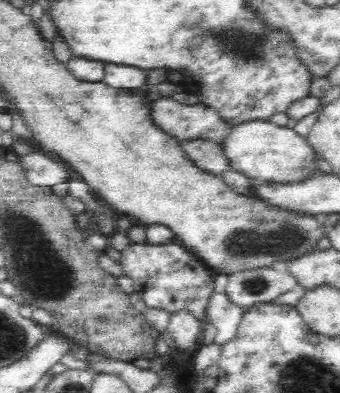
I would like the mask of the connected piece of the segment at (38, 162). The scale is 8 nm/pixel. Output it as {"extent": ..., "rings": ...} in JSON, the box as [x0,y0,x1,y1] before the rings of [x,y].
{"extent":[20,147,76,187],"rings":[[[36,147],[21,149],[20,161],[27,179],[34,186],[52,187],[76,176],[76,172],[68,163],[42,152]]]}

